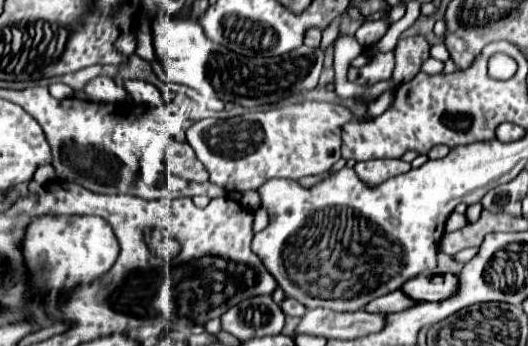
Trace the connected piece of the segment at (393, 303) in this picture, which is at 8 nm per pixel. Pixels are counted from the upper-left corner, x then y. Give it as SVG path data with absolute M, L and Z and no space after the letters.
M390 292L390 294L380 296L378 300L372 300L370 304L366 304L366 310L368 312L386 312L386 314L392 314L392 312L402 312L402 310L414 306L414 304L418 304L418 302L408 298L404 292Z

